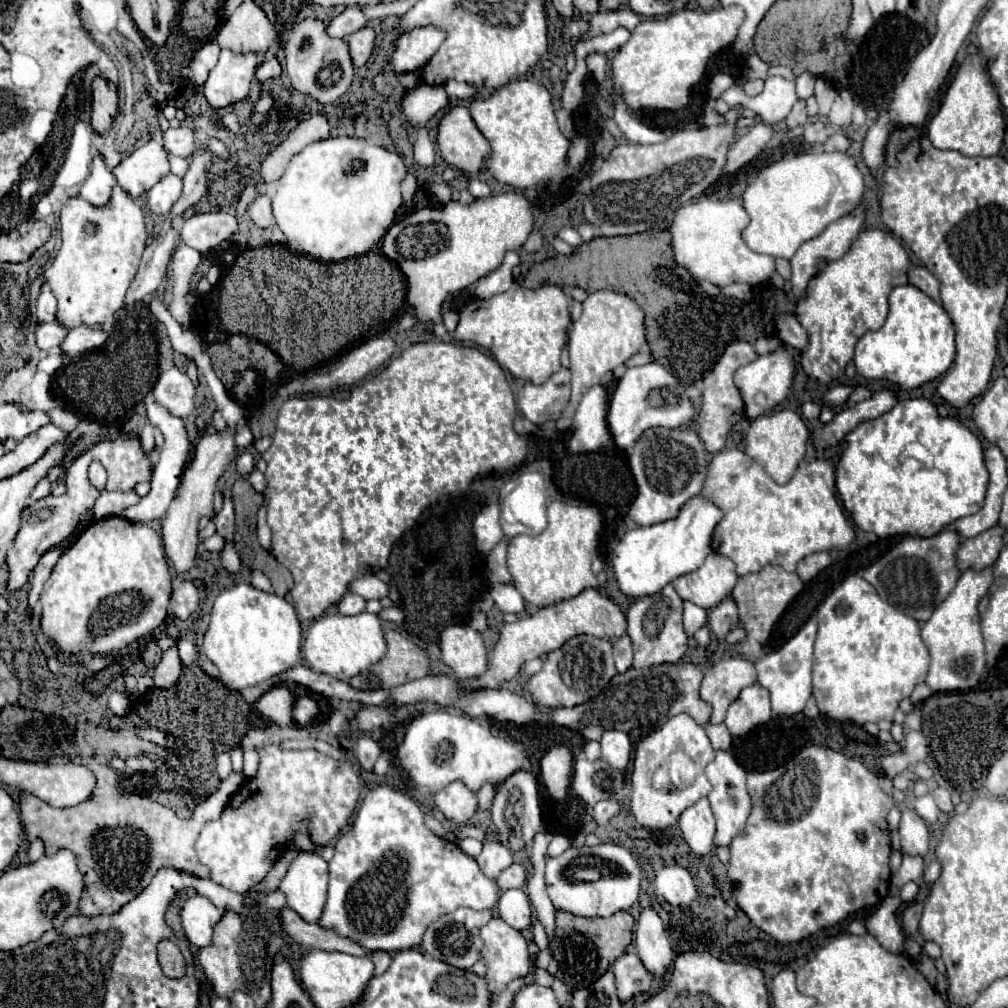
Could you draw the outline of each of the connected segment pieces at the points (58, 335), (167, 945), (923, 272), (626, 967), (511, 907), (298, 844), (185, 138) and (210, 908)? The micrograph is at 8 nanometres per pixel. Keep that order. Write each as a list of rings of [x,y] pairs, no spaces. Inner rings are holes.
[[[52,321],[48,325],[38,325],[36,329],[36,345],[44,351],[52,349],[52,347],[58,347],[62,343],[62,339],[66,337],[68,329],[62,327],[58,321]]]
[[[160,941],[158,945],[158,961],[164,975],[172,979],[180,979],[186,975],[186,963],[180,949],[172,941]]]
[[[910,265],[910,269],[908,269],[908,283],[912,283],[918,289],[922,289],[934,301],[940,301],[940,297],[938,297],[938,287],[940,285],[938,285],[936,277],[926,267]]]
[[[624,953],[614,965],[614,981],[616,981],[616,991],[618,999],[622,1003],[630,1001],[636,993],[648,993],[652,979],[648,971],[644,969],[642,961],[636,957],[636,953]]]
[[[522,889],[504,891],[498,901],[498,913],[510,927],[526,931],[530,927],[530,917],[532,917],[528,895]]]
[[[296,833],[296,835],[292,835],[292,839],[290,839],[289,849],[296,849],[302,851],[316,851],[315,846],[311,843],[311,841],[305,835],[301,833]]]
[[[188,127],[168,129],[164,131],[164,149],[168,155],[180,155],[190,157],[194,153],[194,135]]]
[[[194,895],[184,903],[180,917],[188,941],[202,949],[210,945],[214,935],[214,925],[222,919],[222,911],[216,909],[206,897]]]

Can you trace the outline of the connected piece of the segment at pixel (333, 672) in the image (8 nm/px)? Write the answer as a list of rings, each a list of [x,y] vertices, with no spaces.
[[[362,611],[352,617],[336,613],[322,615],[310,625],[308,635],[304,639],[304,657],[310,663],[310,669],[326,673],[340,681],[350,681],[350,677],[378,663],[384,655],[386,655],[386,639],[382,623],[378,615],[368,611]]]

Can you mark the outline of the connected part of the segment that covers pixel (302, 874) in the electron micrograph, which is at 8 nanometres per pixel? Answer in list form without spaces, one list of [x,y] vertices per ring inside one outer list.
[[[298,853],[280,883],[286,905],[304,921],[316,923],[326,905],[328,863],[316,853]]]

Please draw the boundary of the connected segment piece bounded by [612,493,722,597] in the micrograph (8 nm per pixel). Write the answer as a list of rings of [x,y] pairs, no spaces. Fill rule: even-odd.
[[[698,493],[690,497],[686,505],[682,505],[680,513],[674,519],[626,531],[612,553],[612,567],[618,577],[620,591],[628,597],[654,595],[676,577],[698,569],[706,555],[712,551],[710,541],[720,519],[722,509],[718,509],[712,501],[706,501],[706,497]]]

